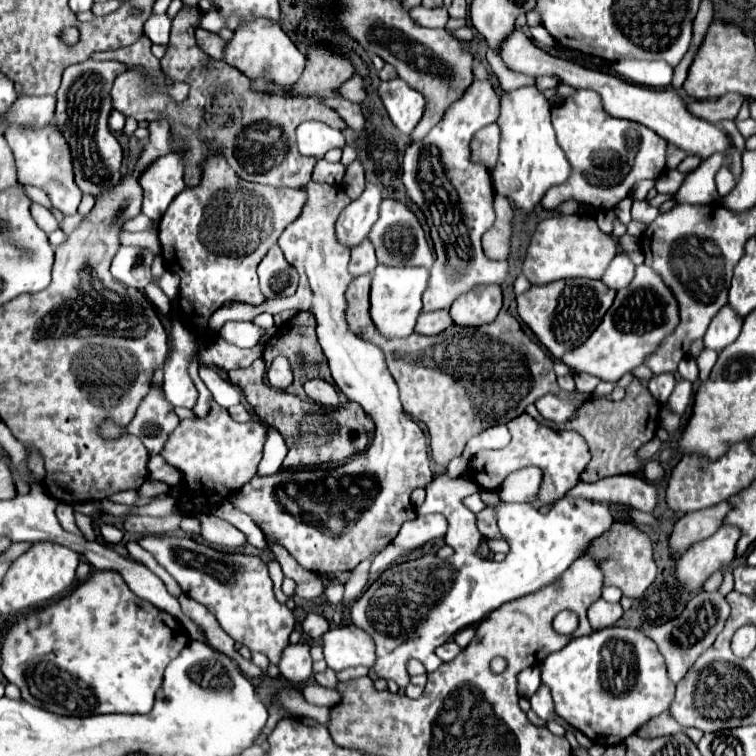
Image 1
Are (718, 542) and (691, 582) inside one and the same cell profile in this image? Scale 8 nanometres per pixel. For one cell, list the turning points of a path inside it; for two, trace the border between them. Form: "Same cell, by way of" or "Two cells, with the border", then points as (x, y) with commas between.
Same cell, by way of (704, 559)

